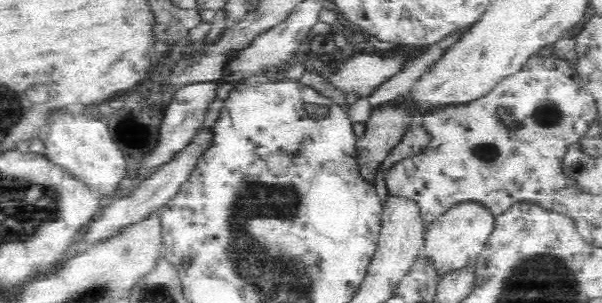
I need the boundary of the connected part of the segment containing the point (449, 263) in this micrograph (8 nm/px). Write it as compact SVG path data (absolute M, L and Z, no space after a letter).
M460 205L453 207L449 213L438 218L429 230L425 231L421 255L423 261L430 266L435 277L449 277L450 274L468 270L477 262L477 257L486 245L489 235L494 229L494 221L486 210L478 205Z

